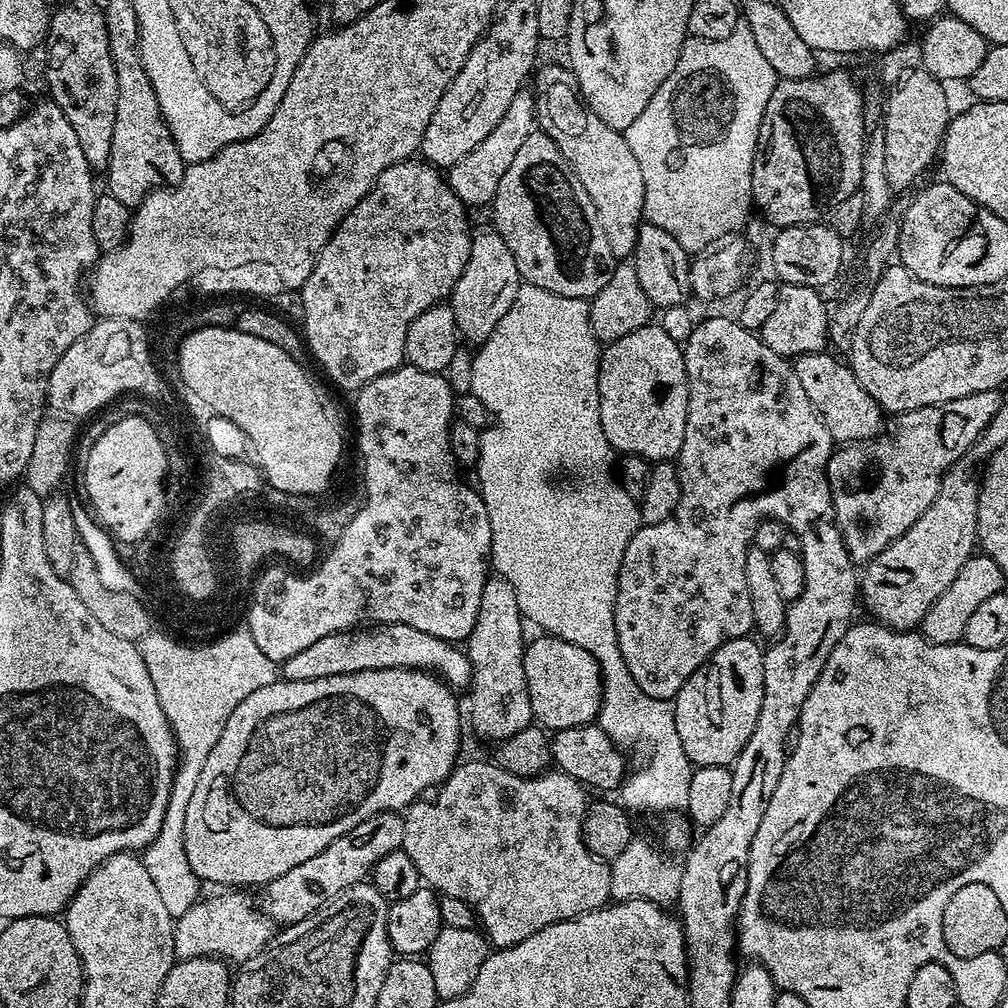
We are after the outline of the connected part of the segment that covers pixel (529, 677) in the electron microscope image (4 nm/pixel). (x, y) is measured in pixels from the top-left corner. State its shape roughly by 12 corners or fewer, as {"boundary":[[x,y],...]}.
{"boundary":[[540,634],[524,650],[533,721],[553,733],[599,717],[594,654]]}

